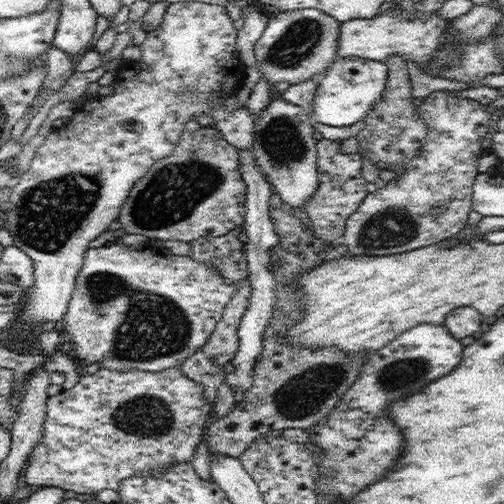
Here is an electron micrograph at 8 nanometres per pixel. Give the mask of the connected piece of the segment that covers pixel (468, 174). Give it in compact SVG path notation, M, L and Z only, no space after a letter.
M450 91L425 96L417 111L427 128L424 144L405 162L404 173L368 193L358 210L348 217L339 243L346 245L350 255L384 256L413 251L454 238L467 226L468 214L473 210L473 182L480 173L478 165L483 148L480 140L492 132L489 127L491 114L486 111L486 105Z

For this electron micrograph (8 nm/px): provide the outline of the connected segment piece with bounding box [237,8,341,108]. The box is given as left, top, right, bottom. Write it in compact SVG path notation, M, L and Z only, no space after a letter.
M316 8L283 11L270 17L254 46L254 58L245 61L243 66L243 79L237 91L239 108L247 105L250 93L262 77L273 84L282 81L298 84L324 74L338 54L340 25L332 16Z

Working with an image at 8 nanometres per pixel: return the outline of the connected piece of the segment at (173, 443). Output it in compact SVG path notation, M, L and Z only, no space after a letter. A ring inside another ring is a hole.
M102 367L94 374L80 377L73 388L64 388L61 393L49 397L44 436L24 467L26 483L28 486L56 487L96 495L106 489L118 491L126 478L162 474L170 465L191 462L212 417L213 406L204 398L204 391L203 384L184 376L179 367L158 372Z

